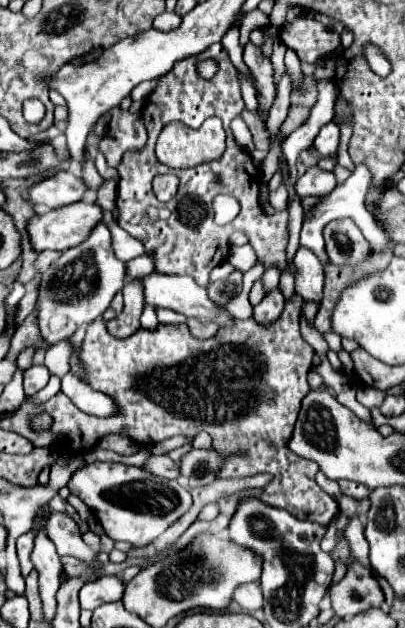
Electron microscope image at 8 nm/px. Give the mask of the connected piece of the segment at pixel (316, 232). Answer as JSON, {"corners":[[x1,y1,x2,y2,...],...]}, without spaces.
{"corners":[[364,164,356,166,356,170,352,172,352,176,350,176,342,186,336,186,330,196,324,196,324,198,312,208,312,212,308,214,308,218,306,218,304,224,302,224,300,244,306,244,306,248,314,250,314,254,316,254,322,262,324,262,324,260,328,262,328,256,326,256,326,250,324,250,322,228,324,228,328,222,336,220,336,218,352,218,352,220,356,220,356,226,362,230,362,234,364,234,364,238,370,242,370,246,372,246,374,250,382,250,382,248,386,246,386,234,382,232,382,228,376,224,376,220,372,218,372,214,370,214,370,212,366,210,366,206,364,206,364,196,366,196,366,192,368,192,370,188,374,188,374,186,372,186,372,176,370,176,368,168,366,168]]}

